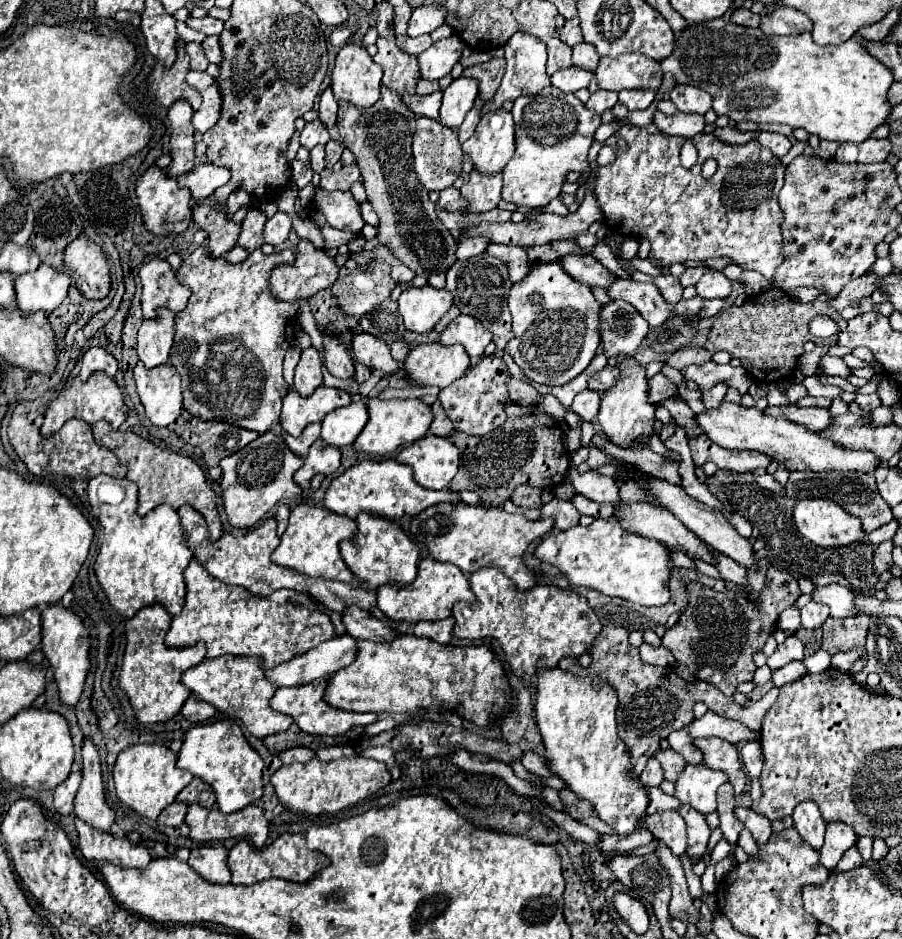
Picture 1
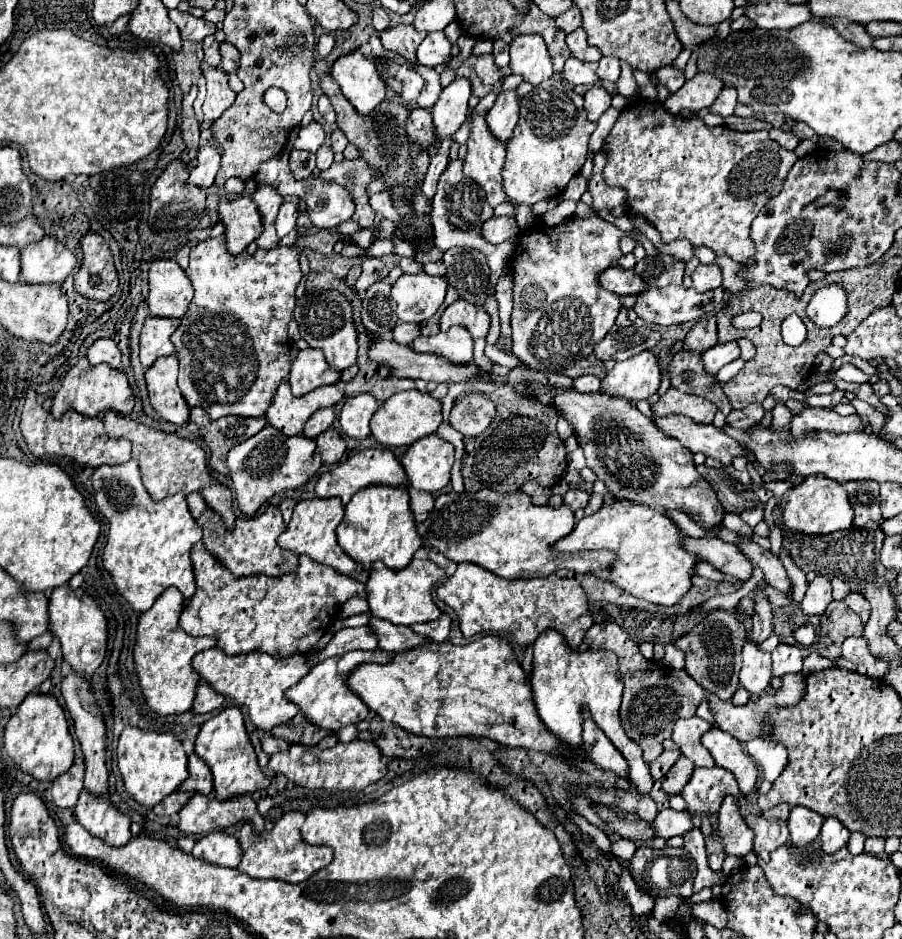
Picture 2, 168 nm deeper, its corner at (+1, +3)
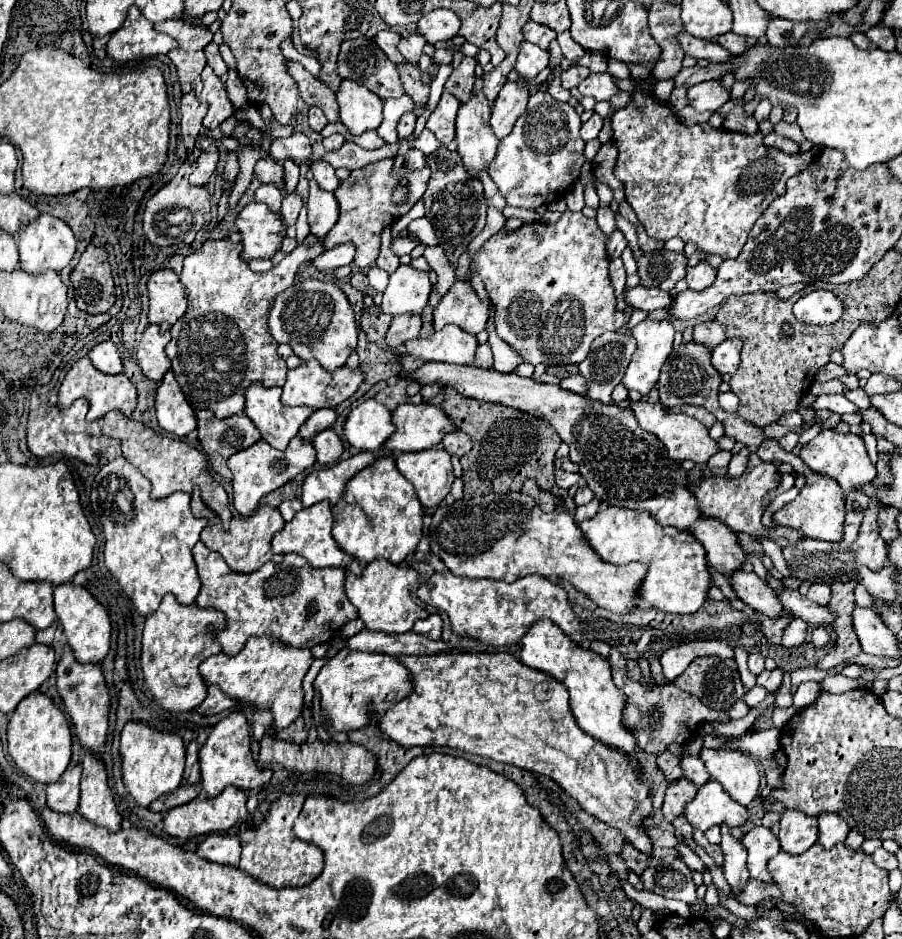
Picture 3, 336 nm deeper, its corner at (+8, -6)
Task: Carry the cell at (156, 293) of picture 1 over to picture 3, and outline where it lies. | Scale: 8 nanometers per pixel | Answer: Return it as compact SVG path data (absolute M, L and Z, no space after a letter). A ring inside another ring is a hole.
M165 268L157 270L147 280L149 288L149 322L169 330L187 308L187 294L179 282L179 276Z

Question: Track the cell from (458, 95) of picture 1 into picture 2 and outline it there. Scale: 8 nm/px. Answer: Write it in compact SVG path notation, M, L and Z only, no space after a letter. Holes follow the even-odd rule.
M454 79L448 87L442 89L440 99L432 109L434 127L442 137L452 135L462 127L462 123L470 113L468 99L470 99L470 85L464 79Z

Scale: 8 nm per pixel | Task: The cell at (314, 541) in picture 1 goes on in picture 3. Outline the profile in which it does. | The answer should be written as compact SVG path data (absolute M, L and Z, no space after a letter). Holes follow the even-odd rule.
M319 502L315 506L303 508L295 514L291 522L287 522L283 529L273 536L271 551L273 554L295 552L303 556L313 568L341 568L341 566L347 568L353 562L353 558L339 550L339 546L331 536L331 526L333 526L333 518L331 518L329 502Z

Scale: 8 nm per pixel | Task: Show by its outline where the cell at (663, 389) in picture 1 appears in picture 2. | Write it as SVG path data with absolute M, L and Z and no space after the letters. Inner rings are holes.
M686 349L678 351L670 365L670 377L680 381L682 393L700 395L700 397L712 401L724 415L728 415L732 411L732 407L728 405L728 397L724 395L718 379L714 375L706 373L700 353L692 353Z

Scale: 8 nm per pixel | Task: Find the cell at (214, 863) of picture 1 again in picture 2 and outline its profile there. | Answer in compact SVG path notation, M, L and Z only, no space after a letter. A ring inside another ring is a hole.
M214 831L196 841L192 855L198 859L210 861L214 865L234 869L234 867L238 867L238 863L242 859L242 849L234 835L224 833L224 831Z

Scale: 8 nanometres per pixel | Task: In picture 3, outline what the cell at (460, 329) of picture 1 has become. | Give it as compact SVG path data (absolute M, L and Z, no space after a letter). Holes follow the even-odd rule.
M459 280L435 308L433 328L441 330L447 324L455 324L469 334L479 334L489 318L489 304L481 302L473 292L469 280Z

